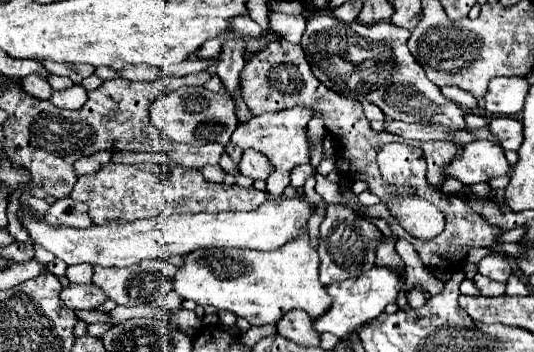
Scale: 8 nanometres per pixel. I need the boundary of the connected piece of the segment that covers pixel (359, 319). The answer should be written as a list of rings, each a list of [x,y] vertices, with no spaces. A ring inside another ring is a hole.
[[[373,266],[369,272],[365,272],[361,278],[349,278],[343,282],[335,282],[327,286],[329,296],[333,298],[333,306],[327,314],[323,314],[319,320],[315,320],[315,330],[331,332],[335,336],[343,336],[351,332],[355,326],[361,326],[373,318],[377,318],[387,304],[393,304],[397,300],[399,290],[405,286],[405,276],[399,274],[397,270],[391,270],[387,266]]]

